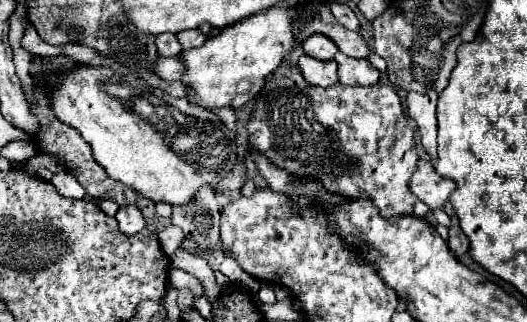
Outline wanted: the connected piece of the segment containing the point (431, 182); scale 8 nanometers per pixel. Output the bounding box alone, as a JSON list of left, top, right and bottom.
[410,159,454,209]

